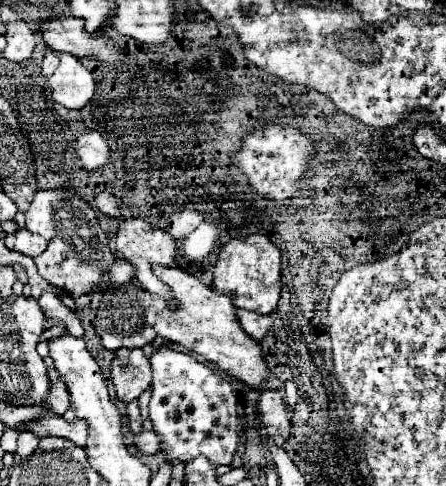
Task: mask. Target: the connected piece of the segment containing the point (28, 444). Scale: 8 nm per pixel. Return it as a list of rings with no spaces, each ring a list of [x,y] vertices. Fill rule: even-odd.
[[[20,431],[20,437],[18,437],[18,451],[16,451],[18,457],[28,459],[28,457],[36,451],[38,443],[40,443],[40,437],[38,437],[38,435],[32,435],[30,431]]]

